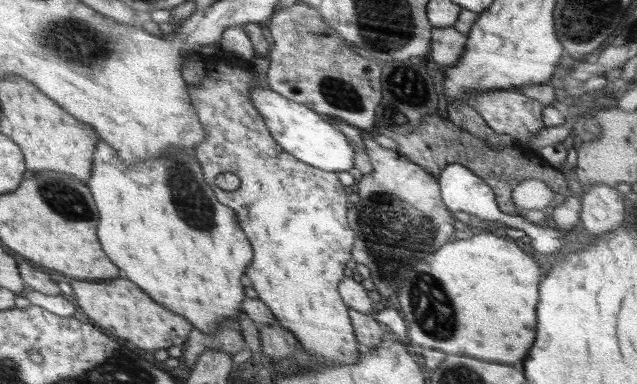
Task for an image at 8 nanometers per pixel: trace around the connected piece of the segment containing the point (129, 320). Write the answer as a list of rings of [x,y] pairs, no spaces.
[[[123,275],[108,280],[72,280],[70,283],[77,296],[76,302],[90,320],[94,320],[112,336],[132,343],[133,347],[144,353],[151,354],[155,350],[172,346],[182,347],[182,342],[189,340],[190,321],[181,313],[154,300],[138,284]]]

